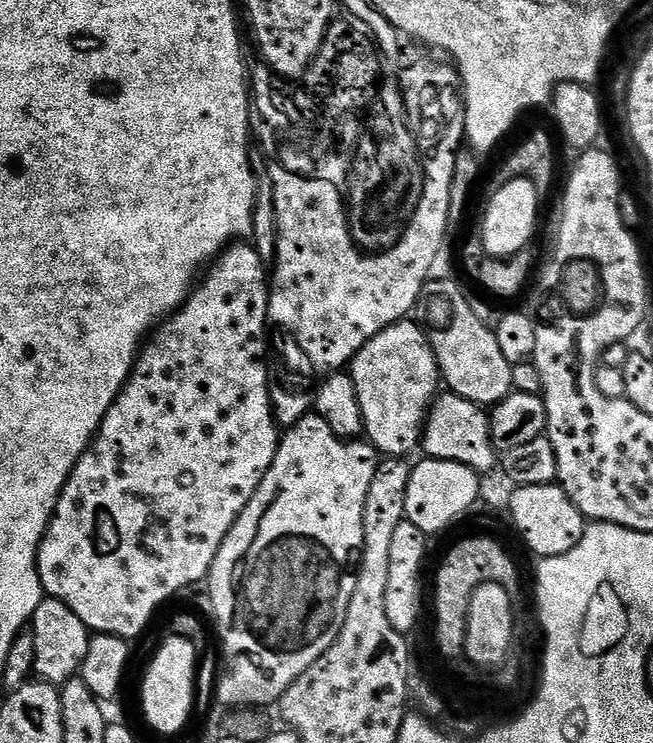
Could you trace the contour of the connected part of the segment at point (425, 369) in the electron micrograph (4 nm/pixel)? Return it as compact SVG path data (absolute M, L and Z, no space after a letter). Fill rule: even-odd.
M412 318L391 324L370 338L350 365L350 375L362 406L367 443L385 457L408 458L415 448L417 451L421 447L424 421L442 388L439 362L428 341L427 331L417 324Z

